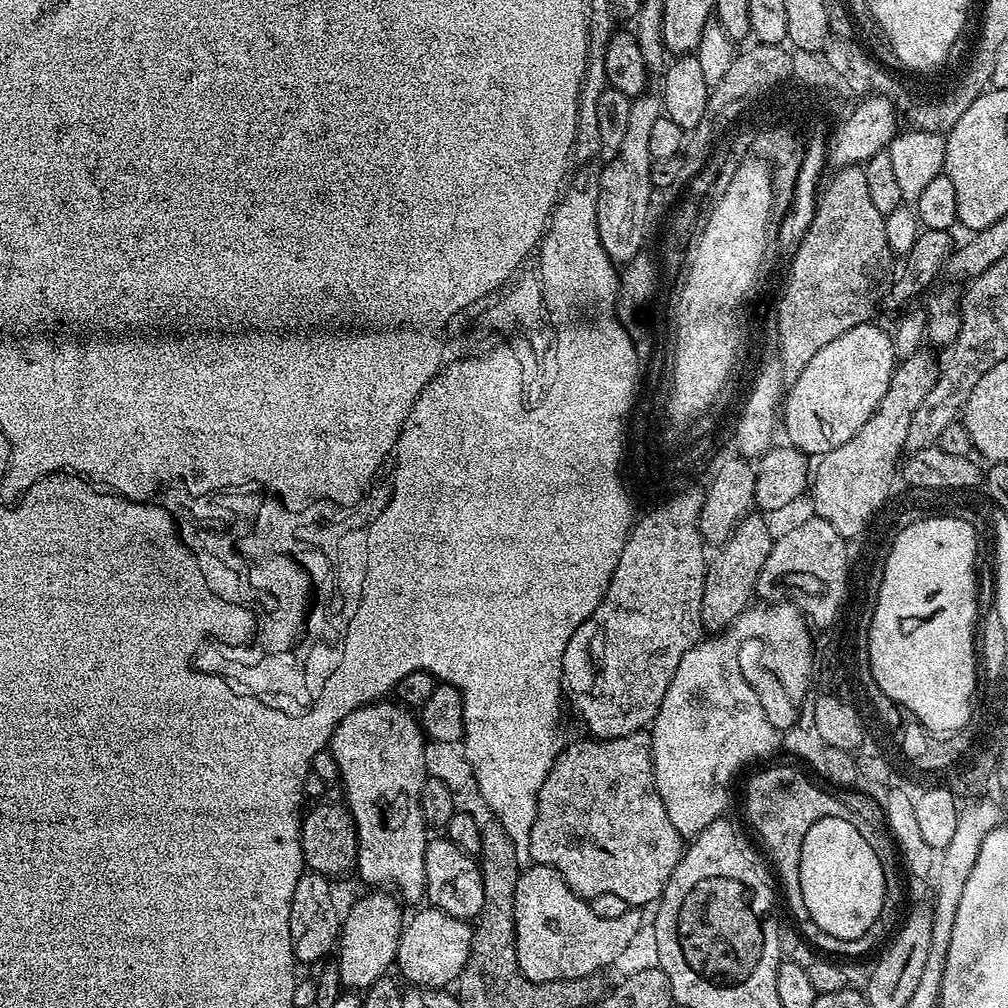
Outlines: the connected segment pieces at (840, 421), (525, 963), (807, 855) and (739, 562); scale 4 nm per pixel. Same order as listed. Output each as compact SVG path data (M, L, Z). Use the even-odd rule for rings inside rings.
M876 322L854 326L854 330L846 330L846 334L834 338L834 342L822 346L822 350L818 350L818 354L814 354L814 358L806 362L804 369L795 373L793 380L796 381L783 397L782 432L788 435L787 443L793 448L799 448L809 457L819 458L850 441L876 412L876 407L882 402L890 386L897 363L893 337L889 333L887 336Z
M532 864L531 866L525 867L521 871L520 877L518 878L518 886L514 890L514 926L516 927L516 953L518 954L520 973L534 982L554 982L555 980L577 980L583 976L594 976L611 969L612 963L618 957L618 954L629 945L629 941L632 941L634 934L638 932L642 916L639 916L636 912L639 911L629 910L619 918L598 918L598 914L594 914L591 903L574 890L570 890L570 886L562 878L562 874L558 870L554 870L545 864Z
M824 816L806 830L800 855L800 881L810 918L834 938L862 938L883 908L882 864L866 839L842 818Z
M748 514L733 530L732 536L723 542L720 553L711 557L706 574L705 589L702 592L702 622L704 632L720 634L732 625L753 603L758 574L770 558L774 532L768 529L763 515Z

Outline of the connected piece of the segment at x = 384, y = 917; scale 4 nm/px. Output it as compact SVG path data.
M372 890L369 896L356 900L352 909L342 916L338 937L340 952L340 980L348 990L365 990L385 975L396 962L400 934L404 930L406 916L400 913L401 901L391 891Z

